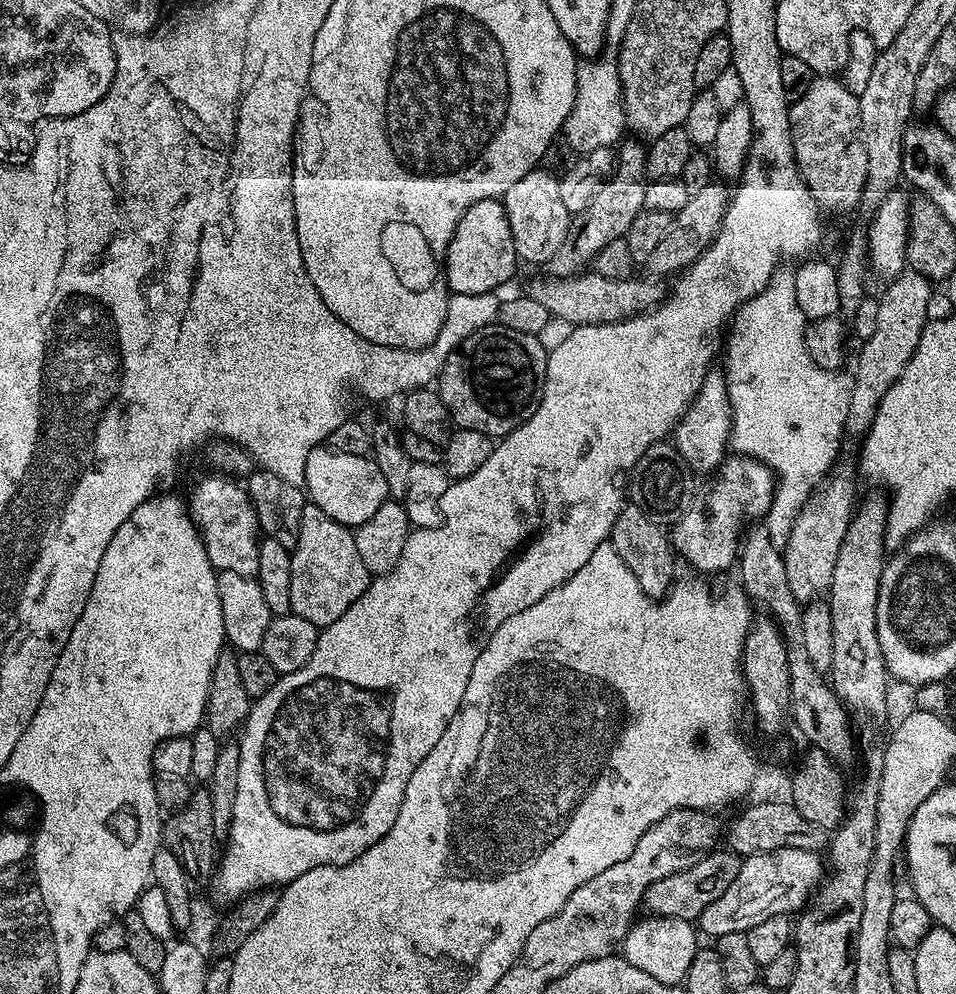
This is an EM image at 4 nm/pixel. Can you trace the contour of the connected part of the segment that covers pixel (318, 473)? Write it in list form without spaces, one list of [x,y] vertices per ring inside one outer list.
[[[322,446],[307,455],[305,493],[311,503],[342,525],[355,528],[370,519],[377,510],[374,486],[379,487],[382,483],[381,470],[369,455],[338,454]]]

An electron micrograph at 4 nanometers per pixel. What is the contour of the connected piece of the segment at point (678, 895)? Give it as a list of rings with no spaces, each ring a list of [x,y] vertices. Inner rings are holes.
[[[713,850],[701,856],[698,862],[694,862],[694,866],[654,882],[654,886],[650,886],[648,893],[644,895],[643,911],[646,910],[645,913],[654,916],[695,921],[702,914],[702,910],[706,910],[706,906],[710,906],[710,902],[720,897],[726,891],[726,886],[734,882],[740,869],[741,857],[731,850],[720,851]]]

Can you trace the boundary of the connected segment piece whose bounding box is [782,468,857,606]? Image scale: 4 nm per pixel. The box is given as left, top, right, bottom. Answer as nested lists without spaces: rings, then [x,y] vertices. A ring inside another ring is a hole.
[[[848,468],[838,472],[827,481],[828,488],[827,484],[821,486],[808,497],[782,548],[786,582],[796,603],[801,606],[819,601],[827,593],[834,578],[834,562],[838,558],[838,550],[842,546],[849,524],[852,523],[854,505],[857,503],[856,492],[852,489],[852,472]]]

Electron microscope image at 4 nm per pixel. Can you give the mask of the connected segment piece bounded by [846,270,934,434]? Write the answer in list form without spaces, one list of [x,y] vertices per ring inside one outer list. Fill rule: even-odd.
[[[905,270],[891,281],[892,284],[879,297],[877,306],[877,322],[874,334],[863,341],[860,353],[856,356],[856,381],[851,381],[850,402],[848,403],[847,431],[867,433],[871,428],[876,412],[880,409],[882,398],[890,386],[906,370],[914,350],[918,350],[918,342],[922,338],[924,325],[930,319],[928,307],[932,304],[933,281],[922,274]]]

